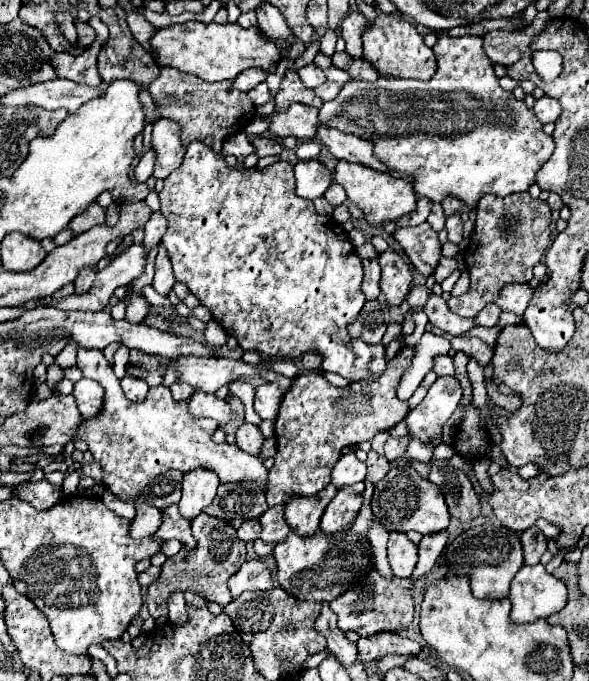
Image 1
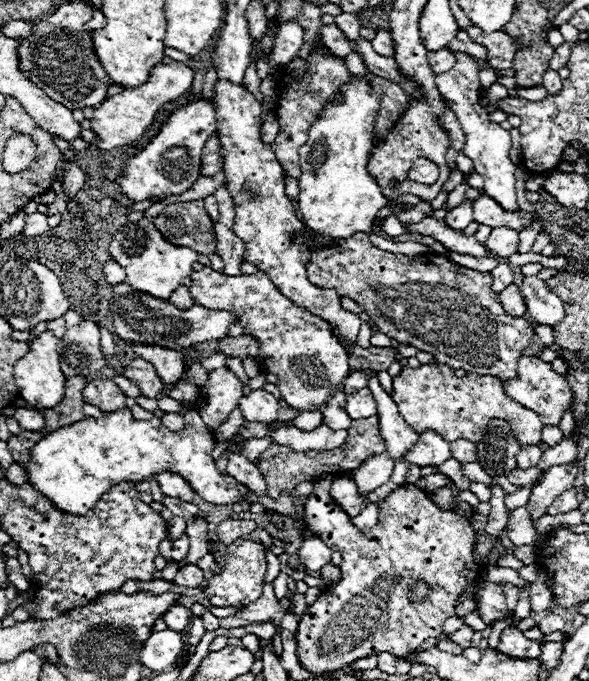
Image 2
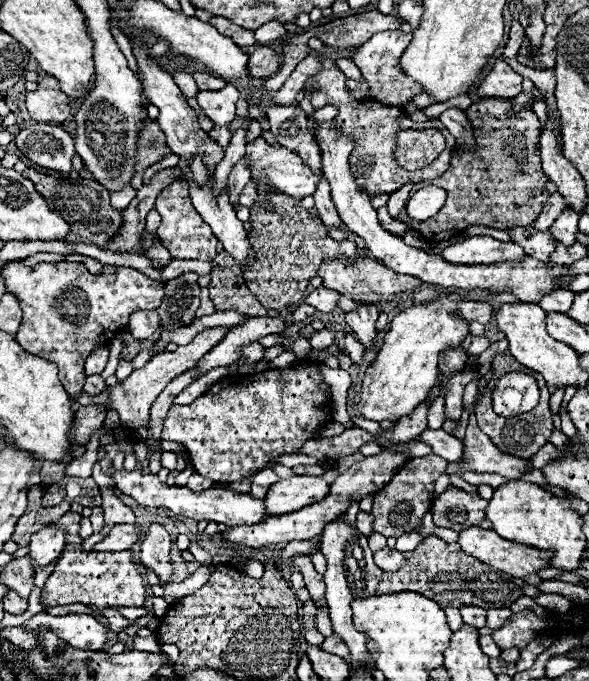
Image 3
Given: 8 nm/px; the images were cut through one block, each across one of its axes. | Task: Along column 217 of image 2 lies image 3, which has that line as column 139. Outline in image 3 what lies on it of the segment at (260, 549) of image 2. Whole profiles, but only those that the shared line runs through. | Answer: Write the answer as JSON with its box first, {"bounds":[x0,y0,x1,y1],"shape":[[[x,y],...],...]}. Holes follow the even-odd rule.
{"bounds":[42,512,146,610],"shape":[[[66,512],[56,526],[64,528],[66,534],[66,548],[62,552],[62,558],[58,560],[54,572],[50,574],[50,578],[46,580],[44,588],[42,588],[42,606],[68,606],[68,604],[88,604],[94,610],[100,608],[118,608],[118,606],[142,606],[144,598],[146,598],[146,588],[144,588],[144,578],[140,574],[140,570],[136,570],[132,552],[124,550],[124,552],[84,552],[80,550],[82,538],[78,538],[78,522],[80,522],[80,514],[74,512]]]}

